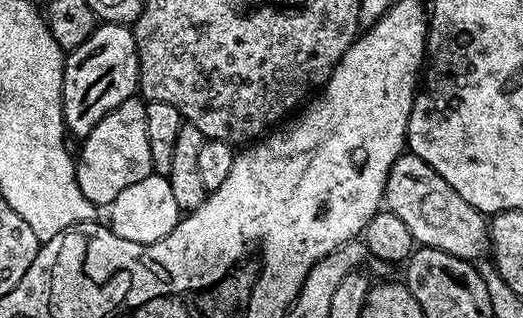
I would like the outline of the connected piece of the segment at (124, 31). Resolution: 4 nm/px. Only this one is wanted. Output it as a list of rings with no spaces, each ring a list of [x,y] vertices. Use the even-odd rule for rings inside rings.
[[[98,24],[87,43],[68,50],[63,71],[63,119],[66,130],[77,139],[84,139],[119,103],[138,92],[141,80],[141,64],[132,28],[128,25]]]

